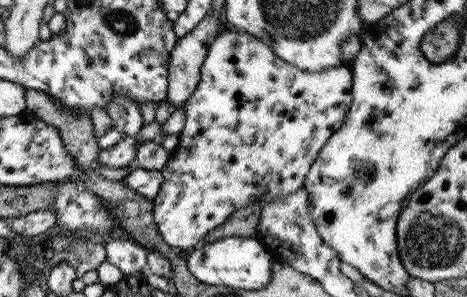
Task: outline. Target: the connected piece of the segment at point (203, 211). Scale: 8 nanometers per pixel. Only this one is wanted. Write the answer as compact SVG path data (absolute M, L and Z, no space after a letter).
M226 30L218 33L215 39L211 41L211 45L207 47L207 54L203 59L203 63L201 63L200 78L195 86L195 90L179 106L185 111L183 128L177 134L177 146L172 150L171 159L160 171L162 177L160 192L155 196L155 199L151 200L153 220L163 242L175 251L181 249L184 254L205 242L209 232L213 228L220 226L231 215L231 212L240 210L251 202L256 202L256 204L262 207L275 198L286 196L301 188L306 172L309 171L310 165L315 161L319 149L332 134L337 133L339 125L343 123L343 117L349 111L347 104L351 102L351 77L349 67L344 64L321 72L303 72L299 68L283 62L279 56L275 56L274 52L271 52L268 43L263 42L263 40L257 40L255 36L251 36L247 32Z

